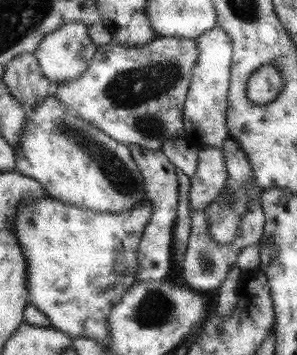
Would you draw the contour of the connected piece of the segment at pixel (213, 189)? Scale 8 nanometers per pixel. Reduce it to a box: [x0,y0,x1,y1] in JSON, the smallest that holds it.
[189,145,227,212]

